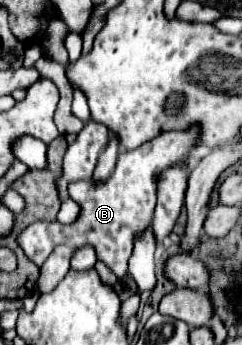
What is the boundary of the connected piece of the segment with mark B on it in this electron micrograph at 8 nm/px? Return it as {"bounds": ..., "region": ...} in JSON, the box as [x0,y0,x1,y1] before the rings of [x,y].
{"bounds":[18,125,200,281],"region":[[[190,125],[182,131],[166,131],[154,137],[154,141],[148,141],[142,147],[120,155],[116,161],[116,169],[108,177],[108,181],[100,185],[96,185],[94,181],[70,183],[68,193],[82,207],[80,217],[70,225],[62,225],[58,221],[36,221],[18,235],[18,245],[22,247],[26,257],[38,267],[58,245],[70,245],[72,249],[90,245],[94,247],[98,261],[108,265],[118,277],[118,281],[124,281],[128,277],[128,259],[132,255],[134,241],[152,225],[158,175],[168,167],[186,167],[190,161],[190,153],[198,145],[198,141],[200,125]]]}

